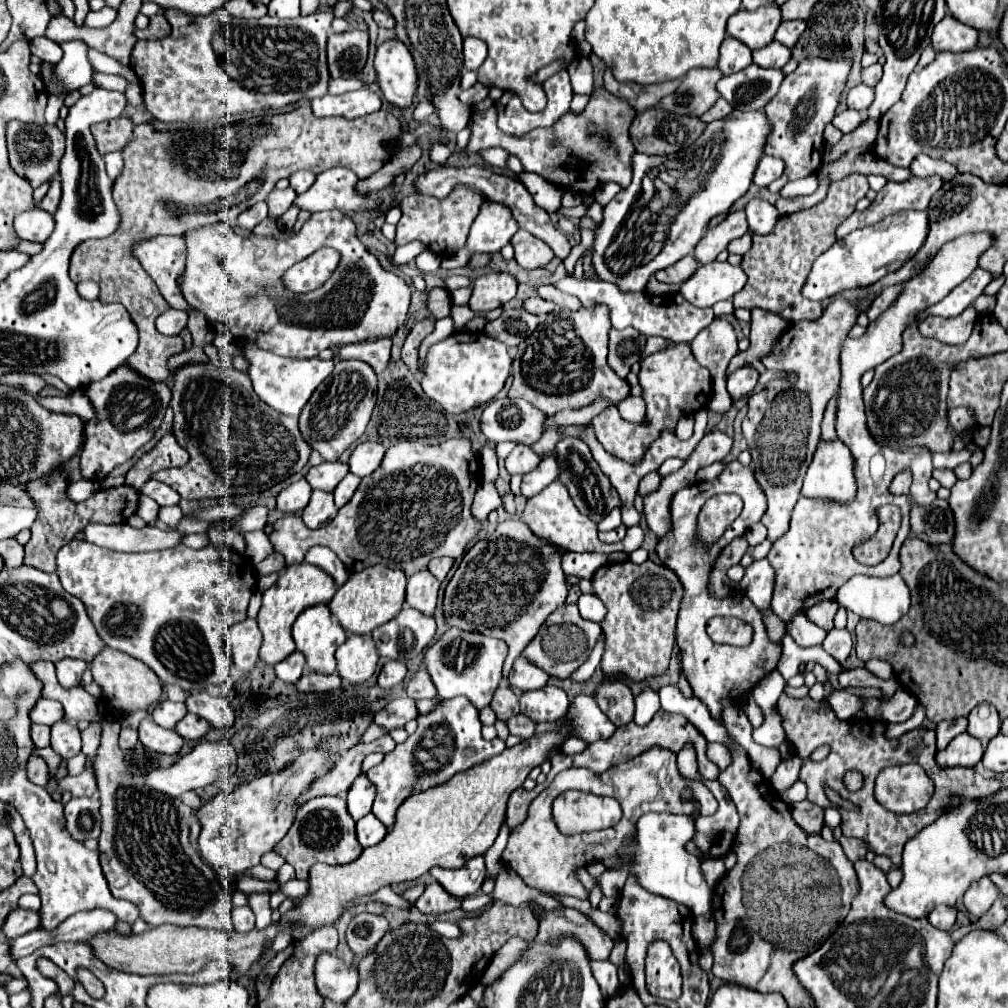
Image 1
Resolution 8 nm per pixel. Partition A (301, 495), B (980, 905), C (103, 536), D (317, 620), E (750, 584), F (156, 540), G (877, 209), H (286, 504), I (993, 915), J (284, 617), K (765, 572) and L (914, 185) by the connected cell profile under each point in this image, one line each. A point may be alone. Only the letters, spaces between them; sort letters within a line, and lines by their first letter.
A H
B
C F
D
E K
G L
I
J

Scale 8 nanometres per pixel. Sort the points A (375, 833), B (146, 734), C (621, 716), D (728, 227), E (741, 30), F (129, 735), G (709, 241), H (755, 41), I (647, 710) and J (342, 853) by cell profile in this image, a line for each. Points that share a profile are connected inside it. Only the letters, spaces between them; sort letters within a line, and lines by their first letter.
A
B
C
D G
E H
F
I
J

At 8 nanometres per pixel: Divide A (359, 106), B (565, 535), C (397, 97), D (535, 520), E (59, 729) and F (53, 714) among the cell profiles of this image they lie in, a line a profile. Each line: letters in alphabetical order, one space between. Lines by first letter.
A
B D
C
E
F

